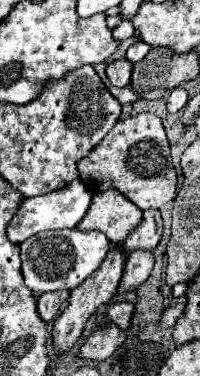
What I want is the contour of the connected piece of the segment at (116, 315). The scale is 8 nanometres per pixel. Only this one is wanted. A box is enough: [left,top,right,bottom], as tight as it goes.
[105,302,133,330]

